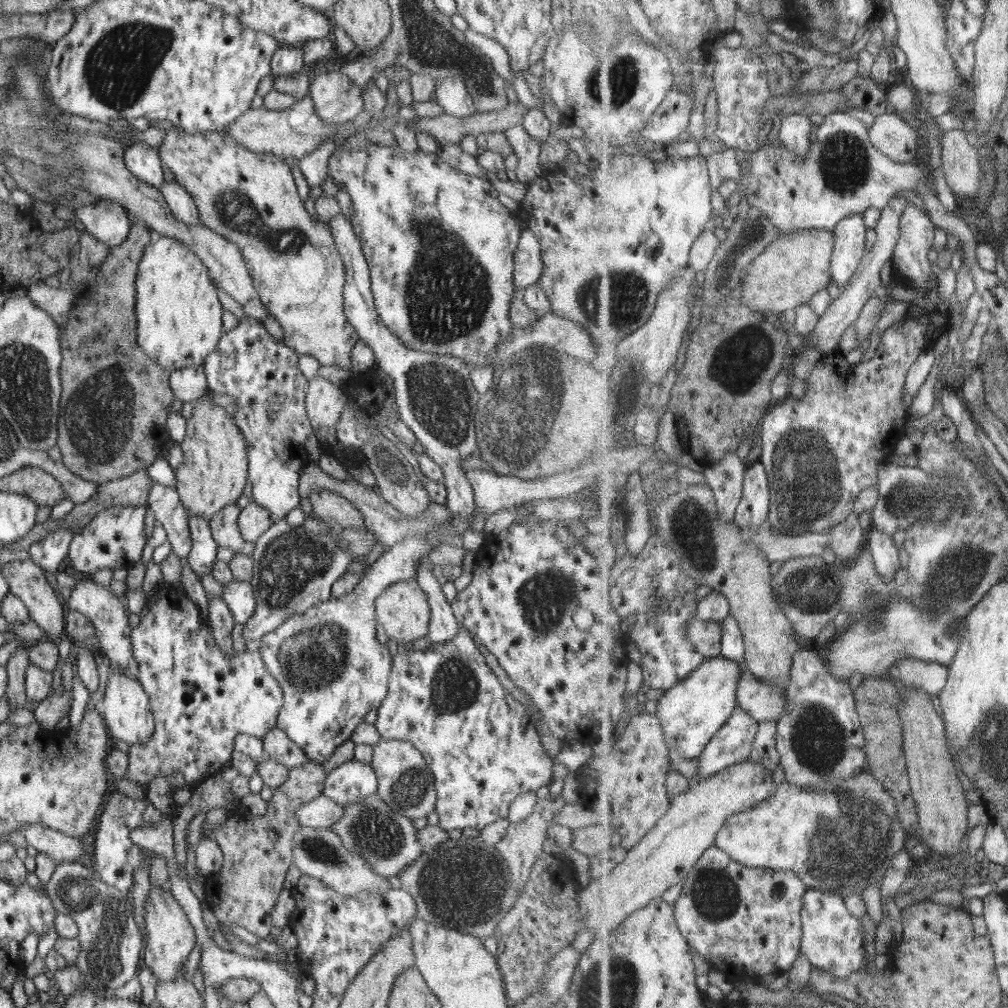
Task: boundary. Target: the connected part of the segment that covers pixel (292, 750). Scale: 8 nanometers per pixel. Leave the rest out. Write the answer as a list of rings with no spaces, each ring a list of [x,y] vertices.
[[[278,727],[269,730],[263,739],[263,750],[268,760],[278,761],[288,769],[301,767],[309,758],[288,735]]]

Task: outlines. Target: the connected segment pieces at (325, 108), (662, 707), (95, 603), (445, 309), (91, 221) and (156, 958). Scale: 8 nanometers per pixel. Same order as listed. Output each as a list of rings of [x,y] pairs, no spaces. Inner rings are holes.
[[[338,72],[318,76],[309,92],[318,116],[329,125],[352,120],[364,108],[362,88]]]
[[[724,656],[710,657],[692,676],[673,689],[667,689],[658,702],[651,707],[660,715],[666,731],[666,740],[677,759],[682,757],[686,759],[700,758],[705,753],[706,747],[713,741],[713,738],[729,724],[729,720],[734,716],[734,713],[741,708],[739,690],[747,667],[748,665],[744,665],[740,661],[734,661]]]
[[[82,573],[73,575],[76,585],[71,589],[68,598],[70,611],[77,611],[84,614],[96,629],[95,636],[98,637],[99,646],[102,646],[106,656],[110,659],[110,669],[120,669],[125,675],[138,678],[138,665],[135,663],[131,647],[131,630],[128,624],[126,603],[122,601],[122,594],[114,594],[110,588],[94,583],[89,575]]]
[[[370,142],[366,145],[366,151],[335,151],[329,158],[329,178],[334,181],[339,190],[344,190],[351,196],[350,220],[370,267],[371,291],[376,312],[383,325],[402,342],[402,345],[412,350],[434,353],[443,357],[442,364],[457,373],[460,372],[462,363],[466,364],[470,370],[482,368],[482,366],[494,367],[498,346],[515,329],[515,325],[509,319],[509,310],[512,299],[521,297],[521,293],[513,283],[513,254],[517,249],[521,230],[515,217],[498,199],[499,192],[494,189],[488,178],[475,177],[456,170],[436,153],[427,154],[420,148],[417,149],[416,154],[404,153],[399,146],[390,147]]]
[[[104,198],[97,204],[82,206],[77,211],[77,218],[78,226],[110,248],[124,242],[131,227],[127,208],[119,202]]]
[[[150,886],[145,909],[144,918],[148,931],[148,940],[144,951],[146,966],[150,967],[158,983],[181,980],[184,965],[186,965],[192,949],[197,946],[193,924],[178,901],[172,896],[172,892],[168,890]]]

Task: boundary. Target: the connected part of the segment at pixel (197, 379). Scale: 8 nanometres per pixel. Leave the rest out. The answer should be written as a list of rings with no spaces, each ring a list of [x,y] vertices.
[[[190,366],[171,372],[169,385],[173,396],[185,402],[198,401],[207,390],[207,379],[203,366]]]

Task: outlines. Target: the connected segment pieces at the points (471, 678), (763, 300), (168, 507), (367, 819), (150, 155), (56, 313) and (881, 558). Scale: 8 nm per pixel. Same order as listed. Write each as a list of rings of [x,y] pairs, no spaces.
[[[460,627],[454,638],[445,643],[432,643],[426,652],[416,656],[416,652],[398,652],[391,660],[391,669],[388,677],[388,692],[377,708],[378,718],[374,725],[378,729],[380,736],[384,739],[406,741],[413,744],[425,758],[429,769],[435,778],[436,802],[435,811],[438,814],[440,828],[448,830],[464,830],[465,828],[475,828],[479,831],[498,820],[508,819],[510,803],[522,793],[537,791],[538,788],[546,786],[552,782],[552,760],[553,755],[544,750],[544,746],[537,738],[537,733],[533,726],[534,715],[526,711],[525,706],[517,701],[504,687],[498,677],[494,675],[492,669],[486,665],[486,661],[476,644],[473,635],[465,627]]]
[[[800,229],[795,233],[785,232],[780,240],[774,241],[752,264],[751,271],[744,280],[746,292],[743,301],[754,309],[760,311],[786,313],[788,310],[797,309],[799,306],[812,302],[812,298],[830,286],[833,273],[834,246],[837,234],[828,229]]]
[[[159,482],[153,483],[150,487],[147,507],[154,512],[154,518],[157,522],[160,522],[165,528],[167,539],[170,540],[171,550],[174,554],[177,554],[180,558],[187,557],[190,554],[192,548],[192,539],[190,534],[189,517],[176,488],[170,486],[162,486]]]
[[[377,794],[342,805],[342,818],[331,829],[340,836],[348,852],[362,856],[374,874],[388,878],[390,882],[398,881],[402,870],[424,854],[425,848],[418,843],[418,830],[412,826],[412,820],[391,810]]]
[[[135,142],[125,150],[126,168],[140,180],[160,188],[164,180],[158,151],[144,142]]]
[[[45,284],[32,285],[26,290],[26,296],[37,305],[38,308],[45,310],[57,323],[66,325],[67,315],[72,308],[74,293],[70,291],[69,285],[65,288],[50,287]]]
[[[871,529],[870,545],[872,547],[878,568],[886,575],[887,581],[894,585],[895,578],[902,566],[902,549],[898,548],[896,540],[882,530]]]

